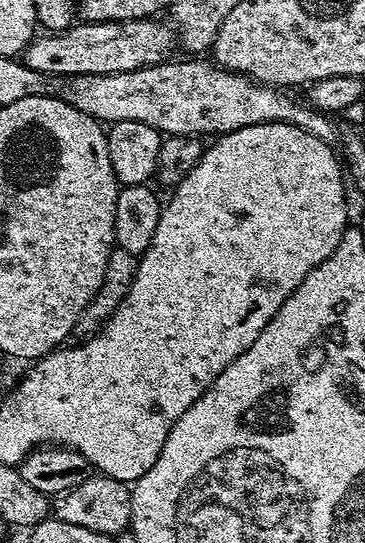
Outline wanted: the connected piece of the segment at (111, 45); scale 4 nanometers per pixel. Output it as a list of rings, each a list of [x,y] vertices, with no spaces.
[[[136,19],[135,21],[82,21],[70,26],[59,33],[39,32],[26,44],[20,59],[32,71],[45,73],[47,77],[75,77],[76,75],[112,75],[113,73],[127,73],[144,67],[161,65],[176,49],[176,33],[169,24],[162,19]]]

